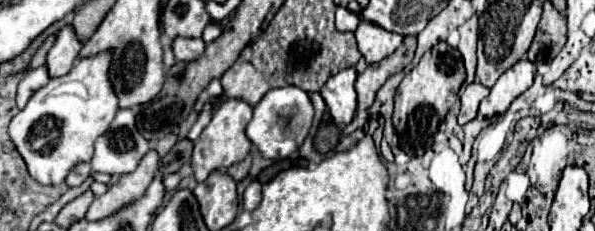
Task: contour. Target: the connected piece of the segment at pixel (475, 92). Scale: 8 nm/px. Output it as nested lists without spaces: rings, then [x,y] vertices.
[[[474,81],[466,87],[464,95],[460,97],[460,101],[462,101],[462,107],[460,107],[460,113],[458,113],[460,125],[466,125],[468,121],[472,121],[476,117],[478,105],[486,95],[488,95],[488,87],[484,87],[480,81]]]

